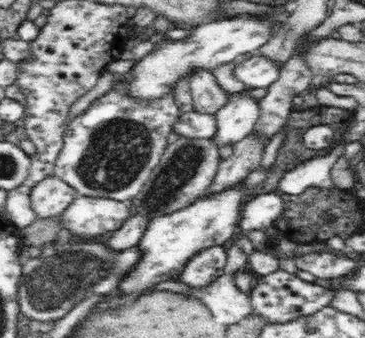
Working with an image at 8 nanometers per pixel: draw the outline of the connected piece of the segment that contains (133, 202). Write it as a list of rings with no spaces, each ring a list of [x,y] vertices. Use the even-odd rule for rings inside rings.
[[[178,138],[163,151],[159,165],[153,167],[141,191],[126,203],[129,208],[134,208],[135,214],[147,217],[147,221],[186,208],[198,197],[203,196],[203,193],[207,193],[205,189],[211,185],[219,163],[221,163],[219,151],[211,138]]]

